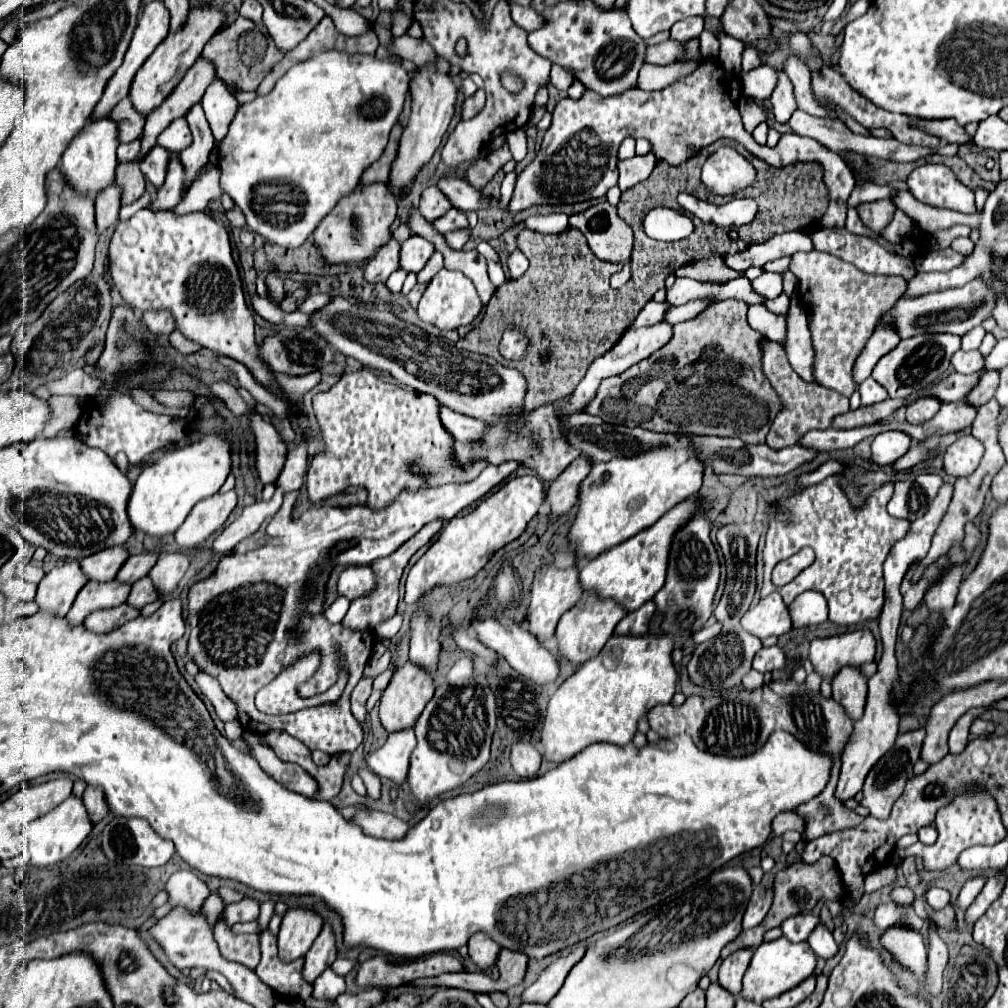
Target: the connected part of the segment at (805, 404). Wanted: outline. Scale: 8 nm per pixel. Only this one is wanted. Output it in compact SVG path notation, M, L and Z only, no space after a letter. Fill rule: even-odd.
M769 338L761 340L761 352L763 358L761 362L765 364L763 372L767 376L767 380L771 382L771 386L777 390L779 398L781 398L781 412L775 416L771 430L767 434L767 444L775 450L797 444L797 440L813 428L829 428L831 426L831 418L833 416L845 414L849 412L849 398L841 396L835 390L829 390L817 382L805 382L797 376L797 372L793 372L787 356L785 356L785 348L779 342L773 342Z

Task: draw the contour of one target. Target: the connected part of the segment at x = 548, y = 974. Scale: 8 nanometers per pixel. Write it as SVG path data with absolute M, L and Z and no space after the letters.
M579 946L573 952L569 952L567 956L555 960L553 964L549 964L541 972L541 976L529 988L523 990L521 1000L523 1002L541 1002L541 1004L547 1004L559 992L559 988L563 986L569 970L583 958L583 954L585 954L585 948Z

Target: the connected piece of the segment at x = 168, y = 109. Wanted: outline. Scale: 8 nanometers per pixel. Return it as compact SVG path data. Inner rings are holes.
M199 56L199 60L189 68L189 72L183 76L179 86L167 96L167 100L153 110L153 114L147 116L143 142L141 142L141 154L137 160L141 160L157 142L157 136L165 130L165 126L181 118L189 112L189 108L197 102L201 102L207 86L215 80L215 68L211 60L205 60Z

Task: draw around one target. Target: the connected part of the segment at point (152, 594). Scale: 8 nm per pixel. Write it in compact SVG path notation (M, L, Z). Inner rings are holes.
M149 576L137 580L133 586L131 586L131 594L127 598L127 604L131 604L133 608L143 608L145 604L149 602L155 602L159 596L157 596L157 590L153 586L153 582L149 580Z

